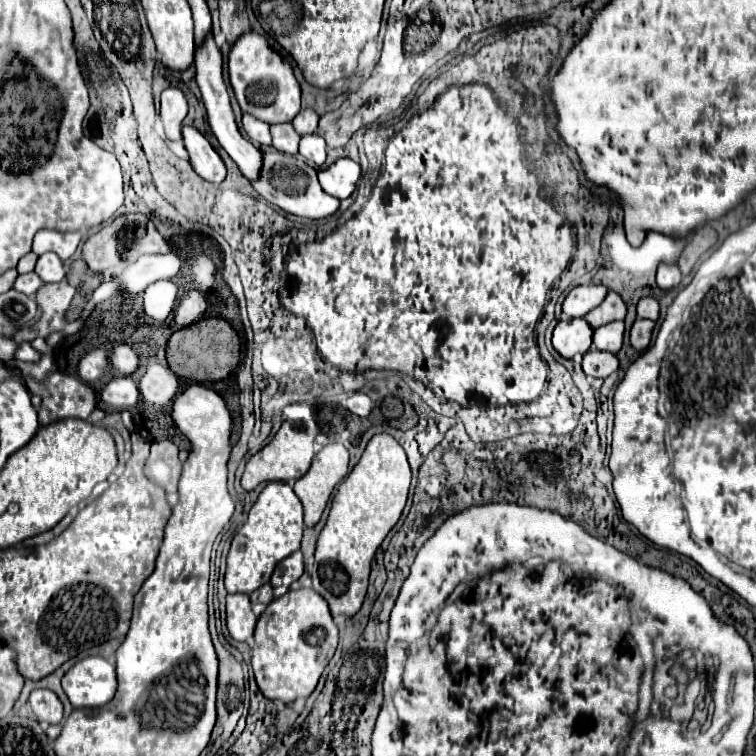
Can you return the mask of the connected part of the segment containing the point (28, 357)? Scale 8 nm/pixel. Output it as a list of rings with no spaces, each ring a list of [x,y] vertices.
[[[24,341],[24,343],[20,343],[18,345],[18,349],[16,349],[16,359],[18,361],[38,361],[40,359],[40,353],[32,347],[32,343],[28,343],[28,341]]]

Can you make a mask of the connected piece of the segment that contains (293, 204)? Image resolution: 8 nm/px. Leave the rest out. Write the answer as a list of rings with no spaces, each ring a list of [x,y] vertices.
[[[266,151],[264,153],[264,167],[260,169],[260,177],[252,181],[254,191],[270,201],[272,205],[284,209],[286,213],[306,217],[306,219],[326,219],[336,213],[340,201],[336,197],[330,197],[328,193],[322,191],[318,179],[316,179],[316,169],[310,167],[304,159],[296,155],[286,155],[280,151]]]

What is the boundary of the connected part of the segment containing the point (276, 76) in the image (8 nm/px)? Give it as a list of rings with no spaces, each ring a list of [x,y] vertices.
[[[244,33],[230,49],[228,61],[230,85],[244,113],[260,117],[266,123],[288,123],[300,111],[300,85],[294,77],[292,65],[282,59],[268,41],[258,33]]]

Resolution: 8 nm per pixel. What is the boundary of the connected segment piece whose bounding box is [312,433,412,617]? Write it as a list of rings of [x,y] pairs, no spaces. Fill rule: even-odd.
[[[386,433],[374,435],[352,469],[340,483],[328,521],[316,543],[314,589],[328,601],[332,615],[356,615],[364,603],[368,589],[370,563],[384,537],[398,523],[408,499],[412,471],[404,449]]]

